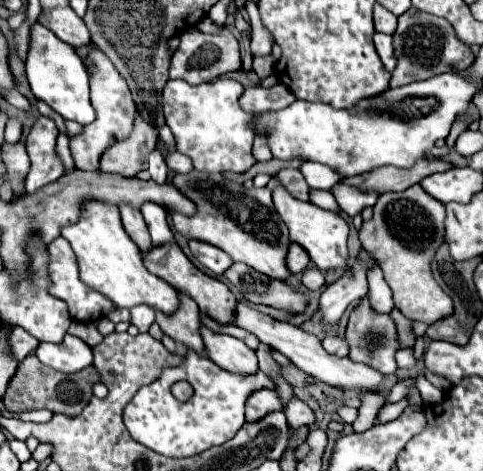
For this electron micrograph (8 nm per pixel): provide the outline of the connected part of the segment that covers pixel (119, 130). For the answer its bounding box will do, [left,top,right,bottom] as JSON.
[70,48,136,172]

